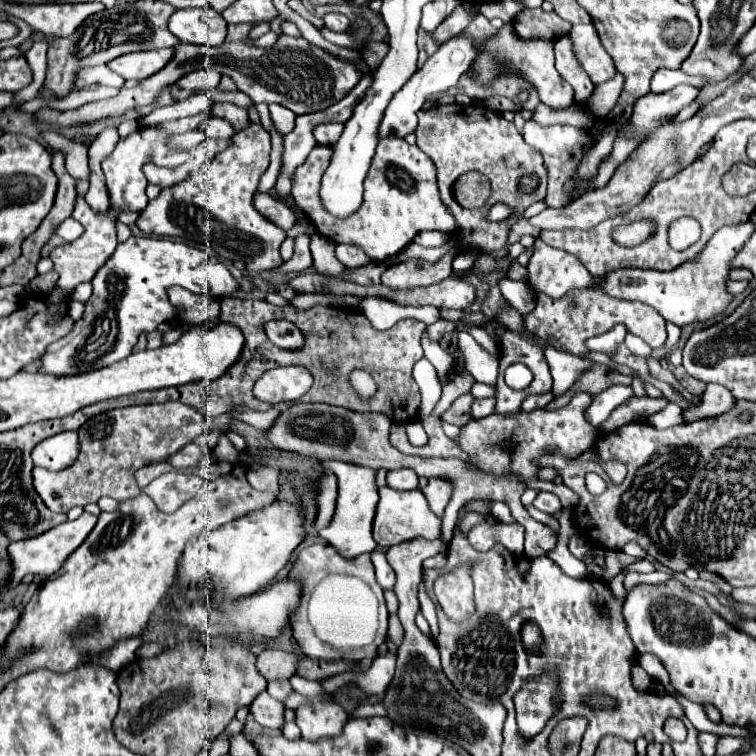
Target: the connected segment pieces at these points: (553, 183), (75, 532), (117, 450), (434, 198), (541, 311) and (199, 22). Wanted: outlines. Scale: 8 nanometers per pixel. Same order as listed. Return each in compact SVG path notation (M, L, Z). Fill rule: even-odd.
M526 120L524 124L524 130L522 130L522 136L528 144L532 144L532 148L540 150L544 159L545 167L548 171L548 196L545 197L545 201L548 207L562 207L572 200L579 198L585 191L579 189L579 184L582 180L589 180L588 178L579 179L576 178L576 166L582 158L582 154L592 146L592 136L584 130L578 130L574 126L562 126L562 124L556 124L556 126L538 126L536 122L532 120ZM568 179L574 179L574 185L569 195L562 192L562 186Z
M84 512L80 518L76 518L74 522L62 522L58 526L54 526L52 530L40 534L40 536L34 536L34 538L28 538L28 540L18 540L18 542L12 542L8 546L10 550L10 558L12 558L12 566L14 566L14 574L12 574L12 586L26 574L40 574L40 576L50 576L54 574L62 564L64 560L88 538L88 534L92 532L92 528L96 526L96 516Z
M182 402L108 410L90 418L82 428L78 428L82 448L74 466L62 472L48 472L36 466L34 488L52 512L64 514L74 506L98 502L102 496L112 496L122 502L140 494L134 478L136 470L148 464L166 462L172 454L208 430L212 430L212 426L206 422L204 414Z
M390 136L382 140L372 158L370 172L364 180L362 208L346 220L328 216L320 206L320 178L330 162L330 148L316 146L308 160L296 170L292 196L302 212L312 220L316 230L330 238L336 244L356 244L360 246L374 262L384 262L386 258L402 252L412 238L422 230L440 230L452 232L456 222L450 216L450 210L442 204L436 186L436 168L432 160L416 146L410 146L406 140Z
M600 286L572 292L570 296L564 298L550 298L542 292L534 292L534 298L536 298L536 308L524 316L524 332L538 336L546 346L550 346L550 340L556 340L572 354L580 356L588 354L590 350L586 348L586 340L608 332L616 324L624 324L628 332L644 338L652 349L662 347L667 338L666 320L658 312L654 312L654 308L642 302L612 298Z
M212 8L176 10L168 20L170 32L188 44L218 46L226 40L226 20Z

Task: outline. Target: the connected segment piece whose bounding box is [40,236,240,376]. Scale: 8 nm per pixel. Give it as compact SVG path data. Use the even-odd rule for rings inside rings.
M132 236L118 244L110 260L92 278L94 290L86 302L84 320L76 322L70 336L50 344L46 356L42 356L40 372L54 376L90 372L130 356L142 332L152 332L162 322L178 320L180 310L166 296L166 288L174 284L206 298L226 298L240 290L228 268L204 250L166 238Z

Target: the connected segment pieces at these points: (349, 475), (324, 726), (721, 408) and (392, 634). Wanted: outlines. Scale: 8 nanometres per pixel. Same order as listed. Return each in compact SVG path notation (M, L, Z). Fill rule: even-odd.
M328 460L322 464L330 466L330 470L334 470L338 478L338 500L336 500L336 514L330 526L320 530L319 536L328 540L334 548L338 548L338 552L346 558L354 558L362 552L372 552L376 548L376 542L372 538L372 518L376 514L376 504L380 500L376 486L376 470L338 460Z
M292 676L292 688L310 698L310 704L300 706L296 710L296 724L302 730L302 738L310 742L318 742L322 738L332 738L342 734L342 726L348 722L348 712L338 702L322 702L320 694L324 692L318 682Z
M708 384L704 390L704 396L700 400L700 406L688 406L682 410L684 422L694 422L698 418L708 418L708 416L718 416L726 410L730 410L734 404L732 392L722 388L720 384Z
M390 616L390 628L388 628L388 638L390 642L394 642L396 646L402 642L402 636L404 636L404 630L400 626L400 620L396 616Z

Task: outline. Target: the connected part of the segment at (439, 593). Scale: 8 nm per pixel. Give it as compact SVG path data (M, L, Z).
M460 566L434 582L434 594L444 614L454 622L464 622L474 614L474 594L472 578L466 572L466 566Z

